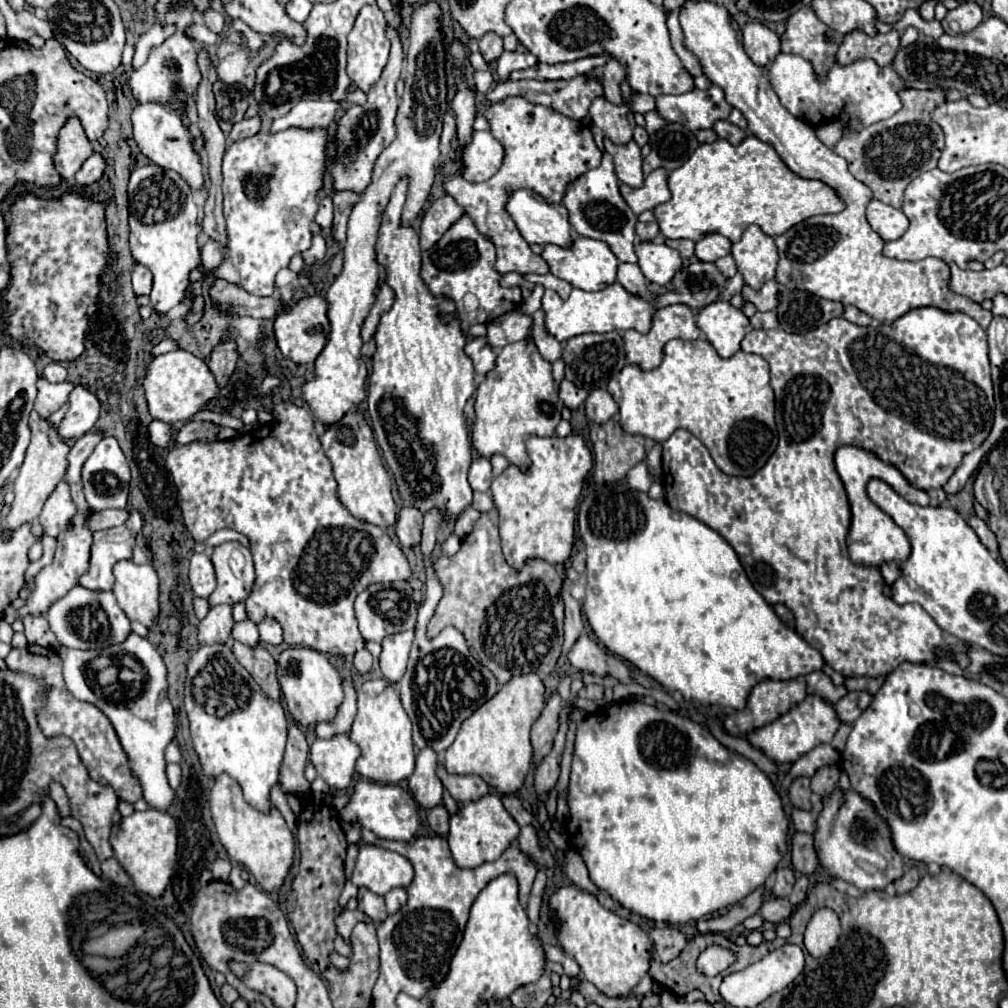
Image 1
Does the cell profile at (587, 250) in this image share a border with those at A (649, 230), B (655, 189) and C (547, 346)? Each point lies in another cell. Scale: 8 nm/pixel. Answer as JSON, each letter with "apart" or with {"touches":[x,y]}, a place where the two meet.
{"A":"apart","B":"apart","C":"apart"}

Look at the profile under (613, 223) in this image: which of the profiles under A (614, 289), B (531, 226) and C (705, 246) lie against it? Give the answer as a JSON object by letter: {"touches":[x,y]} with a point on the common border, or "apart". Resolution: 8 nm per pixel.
{"A":"apart","B":{"touches":[568,217]},"C":"apart"}

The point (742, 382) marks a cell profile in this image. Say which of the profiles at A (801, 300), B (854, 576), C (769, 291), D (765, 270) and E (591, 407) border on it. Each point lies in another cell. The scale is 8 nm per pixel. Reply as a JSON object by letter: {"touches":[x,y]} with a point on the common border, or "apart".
{"A":"apart","B":{"touches":[773,417]},"C":"apart","D":"apart","E":{"touches":[614,400]}}

